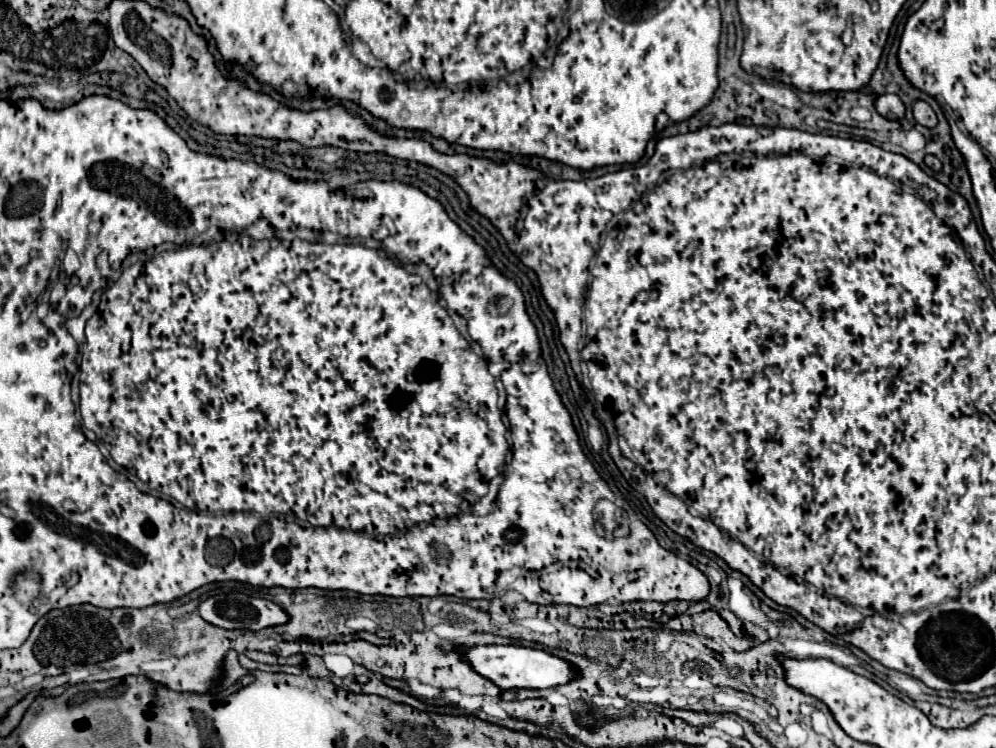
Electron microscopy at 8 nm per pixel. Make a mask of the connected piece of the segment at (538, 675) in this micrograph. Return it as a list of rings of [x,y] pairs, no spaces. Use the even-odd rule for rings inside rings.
[[[473,646],[469,650],[461,650],[465,660],[485,678],[489,678],[493,684],[497,684],[503,690],[509,688],[553,688],[553,686],[563,686],[569,684],[571,680],[579,678],[577,668],[563,660],[557,658],[545,650],[529,648],[529,646]]]

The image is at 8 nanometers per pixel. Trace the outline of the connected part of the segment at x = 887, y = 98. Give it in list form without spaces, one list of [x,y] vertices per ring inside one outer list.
[[[885,94],[885,96],[879,96],[875,100],[875,108],[881,116],[885,116],[887,120],[901,120],[905,116],[905,106],[901,102],[899,96],[895,94]]]

